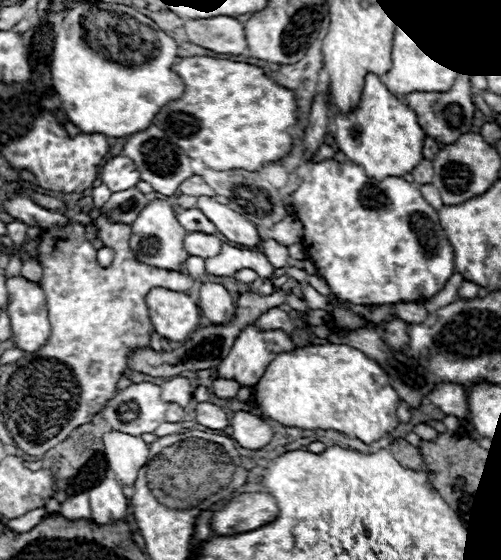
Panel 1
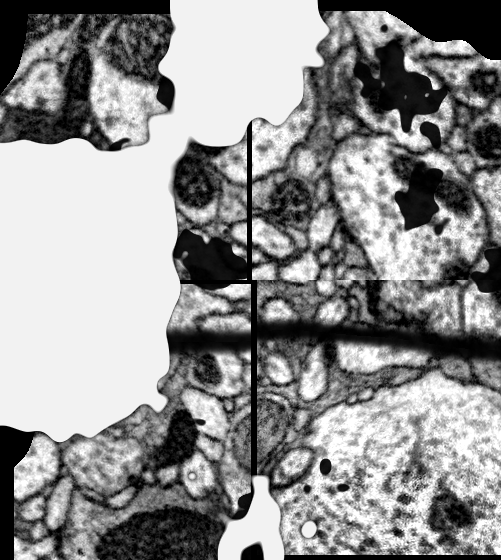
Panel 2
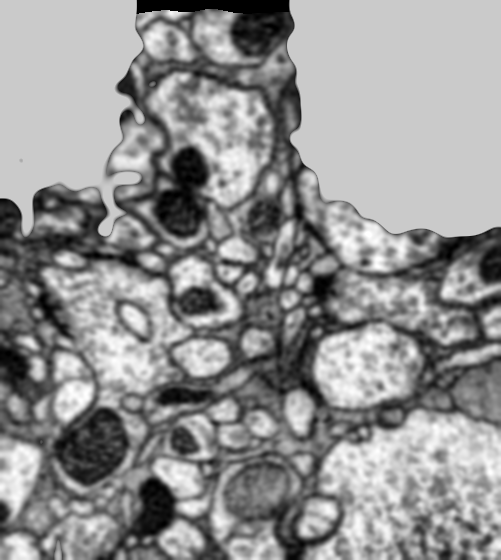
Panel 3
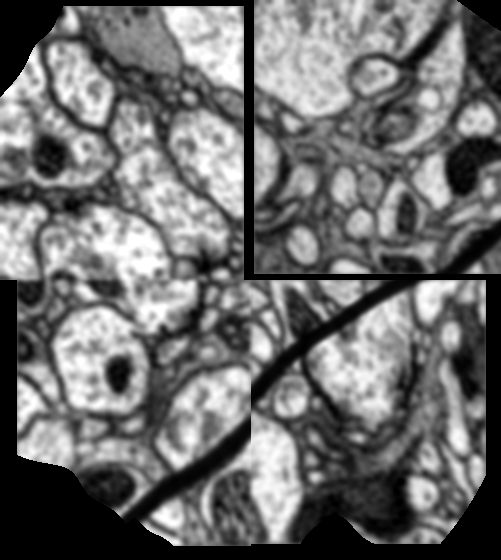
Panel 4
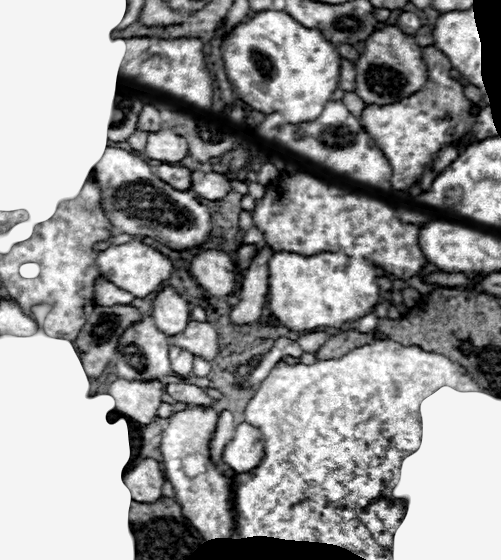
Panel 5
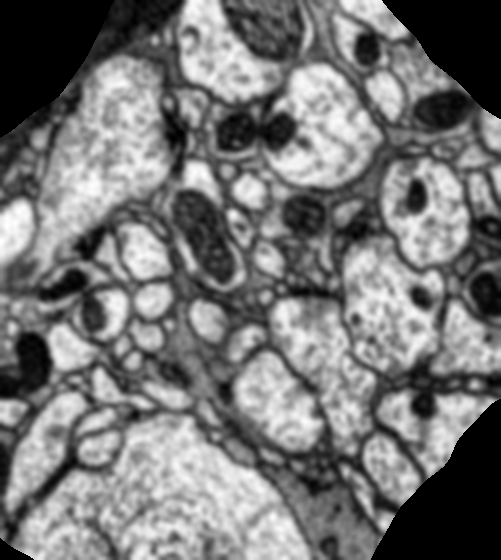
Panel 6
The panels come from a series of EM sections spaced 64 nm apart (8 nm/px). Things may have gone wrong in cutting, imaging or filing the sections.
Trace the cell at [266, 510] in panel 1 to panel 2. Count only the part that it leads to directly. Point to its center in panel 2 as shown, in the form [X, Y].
[296, 462]

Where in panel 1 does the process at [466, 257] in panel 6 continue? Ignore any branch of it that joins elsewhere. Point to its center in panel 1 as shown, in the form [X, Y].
[423, 174]

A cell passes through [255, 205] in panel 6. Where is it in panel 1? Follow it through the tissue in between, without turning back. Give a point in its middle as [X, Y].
[239, 230]

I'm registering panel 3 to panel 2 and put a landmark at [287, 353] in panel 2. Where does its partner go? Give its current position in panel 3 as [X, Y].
[266, 410]

